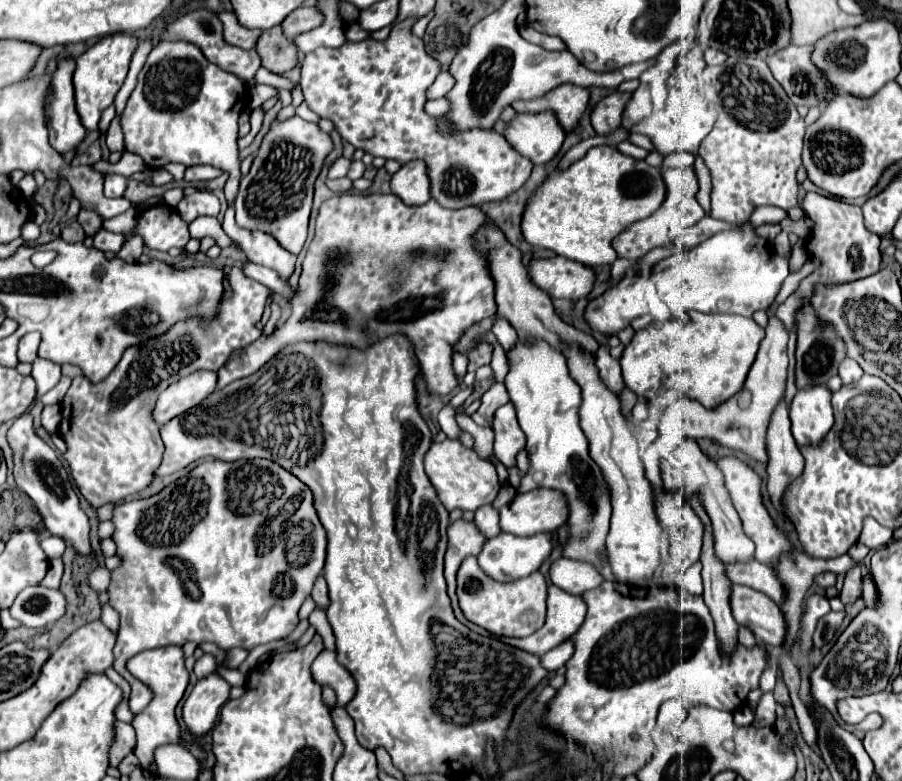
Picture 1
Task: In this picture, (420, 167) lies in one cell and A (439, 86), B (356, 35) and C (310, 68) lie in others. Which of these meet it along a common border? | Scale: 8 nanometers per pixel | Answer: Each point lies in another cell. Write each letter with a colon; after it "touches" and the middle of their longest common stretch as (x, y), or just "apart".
A: apart
B: apart
C: touches (428, 172)

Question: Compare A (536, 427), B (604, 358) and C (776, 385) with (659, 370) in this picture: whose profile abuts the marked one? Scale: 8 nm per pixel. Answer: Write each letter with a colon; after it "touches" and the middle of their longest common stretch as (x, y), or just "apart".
A: apart
B: touches (621, 374)
C: touches (744, 380)

